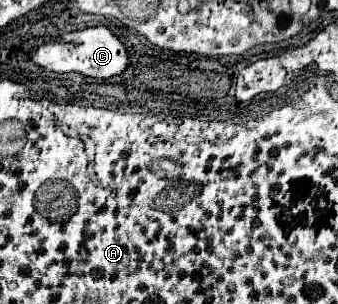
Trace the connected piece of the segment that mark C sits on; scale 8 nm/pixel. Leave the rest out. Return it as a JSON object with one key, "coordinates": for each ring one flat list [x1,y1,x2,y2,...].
{"coordinates":[[105,26,69,32,61,40,49,42,37,48,35,52,31,52,31,60,51,72,79,72,83,76,97,78,97,80,109,80,113,76,121,76,131,64,129,52,125,50,123,42]]}

